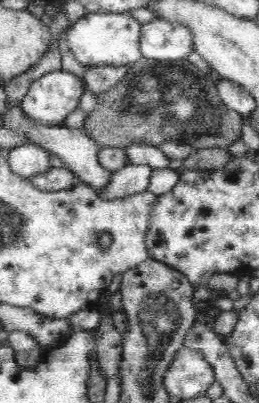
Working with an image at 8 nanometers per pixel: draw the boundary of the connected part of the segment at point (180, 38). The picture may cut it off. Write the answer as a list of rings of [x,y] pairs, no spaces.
[[[154,19],[141,25],[139,51],[142,60],[176,63],[192,53],[189,30],[177,24]]]

